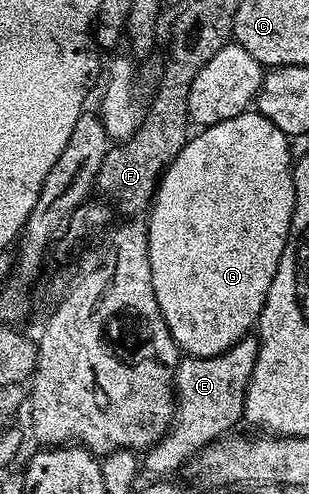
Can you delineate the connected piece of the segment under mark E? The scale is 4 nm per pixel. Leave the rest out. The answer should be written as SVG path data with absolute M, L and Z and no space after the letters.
M247 337L232 345L223 355L211 359L186 357L179 362L174 373L176 388L176 418L165 439L149 448L144 455L144 467L154 477L170 477L190 458L223 438L238 419L243 418L246 409L246 387L250 384L252 371L258 356L257 338Z

